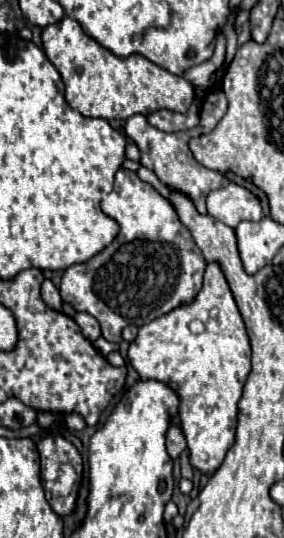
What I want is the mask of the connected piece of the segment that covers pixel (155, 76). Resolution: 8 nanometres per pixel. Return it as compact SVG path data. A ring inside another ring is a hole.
M64 16L62 22L50 24L42 30L42 46L48 60L56 66L64 80L66 102L82 116L126 120L134 114L148 116L162 108L172 112L186 112L194 98L192 84L182 76L156 66L140 54L130 54L128 58L112 54L94 38L90 38L70 16Z

